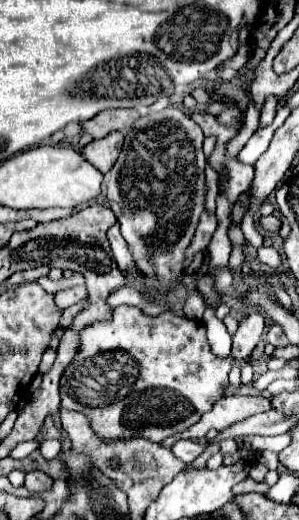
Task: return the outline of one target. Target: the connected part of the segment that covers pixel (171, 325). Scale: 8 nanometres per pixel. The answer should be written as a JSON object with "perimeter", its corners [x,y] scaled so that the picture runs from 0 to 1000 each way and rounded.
{"perimeter":[[[398,588],[378,596],[378,612],[351,619],[318,619],[284,627],[264,638],[271,662],[204,723],[204,785],[271,792],[298,804],[298,819],[318,838],[344,850],[378,846],[438,846],[492,842],[505,850],[538,850],[559,838],[579,838],[712,785],[766,738],[766,712],[779,688],[719,685],[686,646],[679,619],[612,612],[585,600],[552,600],[538,608],[485,608],[445,588]]]}

